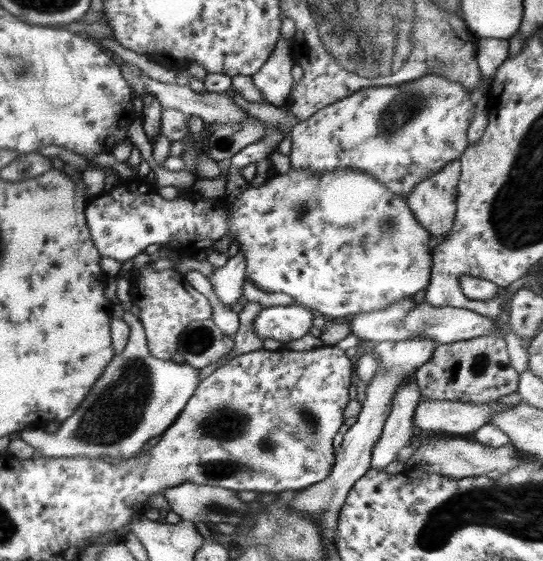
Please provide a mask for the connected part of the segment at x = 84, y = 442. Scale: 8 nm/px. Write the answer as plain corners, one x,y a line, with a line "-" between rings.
129,310
124,311
122,320
130,325
124,350
115,353
82,406
61,423
60,430
50,435
39,435
35,427
21,430
20,438
38,450
41,456
84,456
116,462
134,458
150,438
160,436
169,428
194,394
200,382
200,369
152,356
140,319

